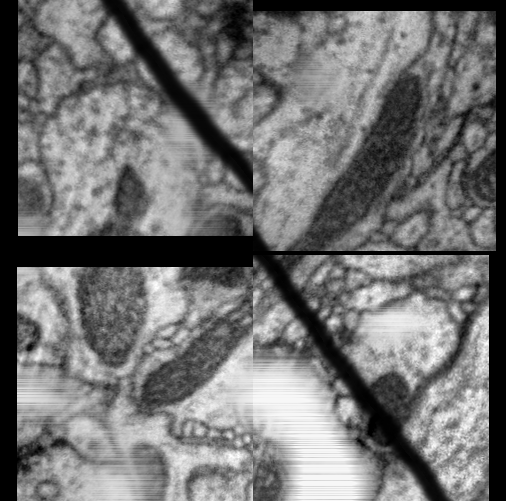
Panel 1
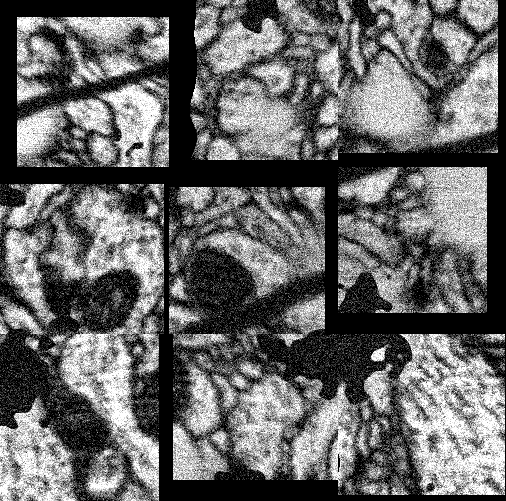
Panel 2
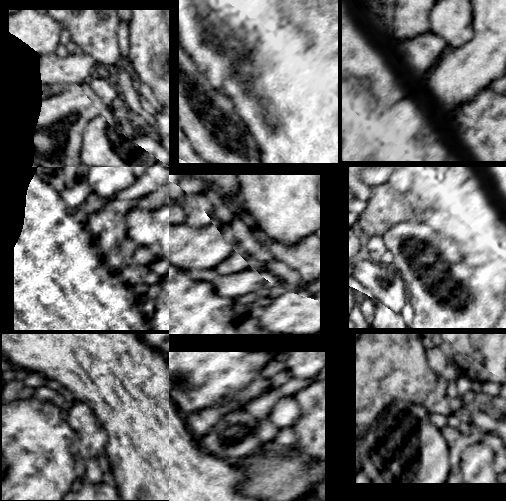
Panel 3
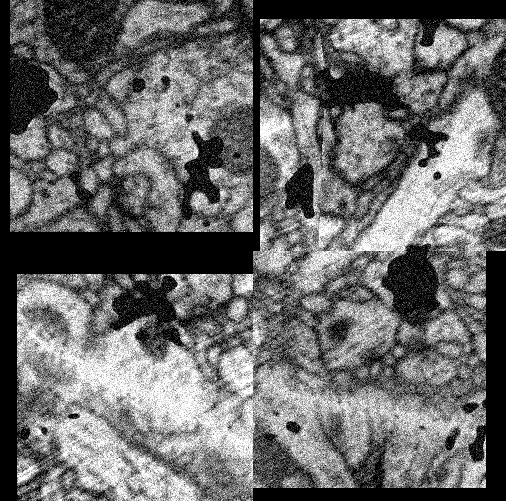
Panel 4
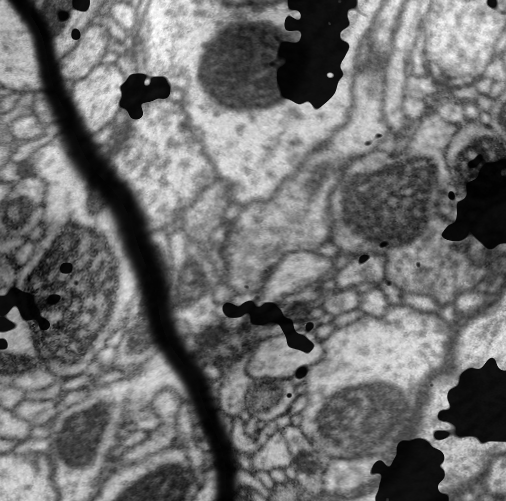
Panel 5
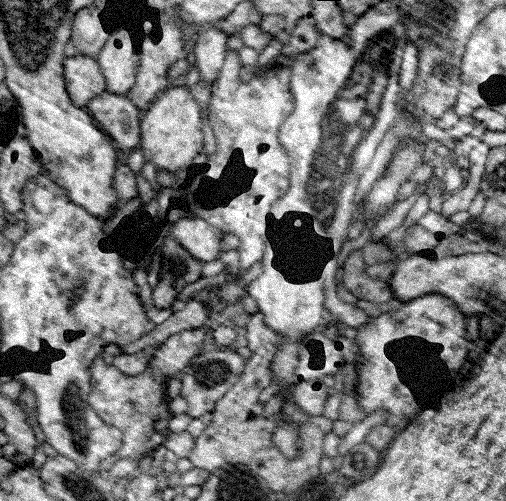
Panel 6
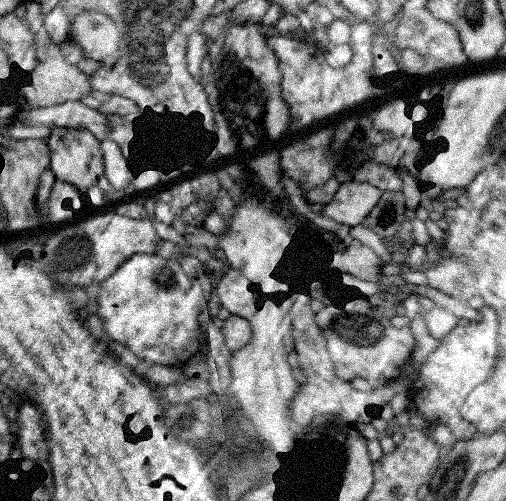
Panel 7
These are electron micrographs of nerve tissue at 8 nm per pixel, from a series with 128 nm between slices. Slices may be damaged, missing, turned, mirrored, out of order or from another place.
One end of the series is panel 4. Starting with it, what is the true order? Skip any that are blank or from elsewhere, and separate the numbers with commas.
4, 2, 7, 6, 3, 1, 5

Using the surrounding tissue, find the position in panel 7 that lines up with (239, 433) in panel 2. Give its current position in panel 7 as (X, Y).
(380, 489)

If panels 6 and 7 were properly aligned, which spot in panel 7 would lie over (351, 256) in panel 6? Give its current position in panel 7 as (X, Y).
(209, 194)

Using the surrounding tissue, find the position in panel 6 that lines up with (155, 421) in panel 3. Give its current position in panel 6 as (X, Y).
(442, 470)

